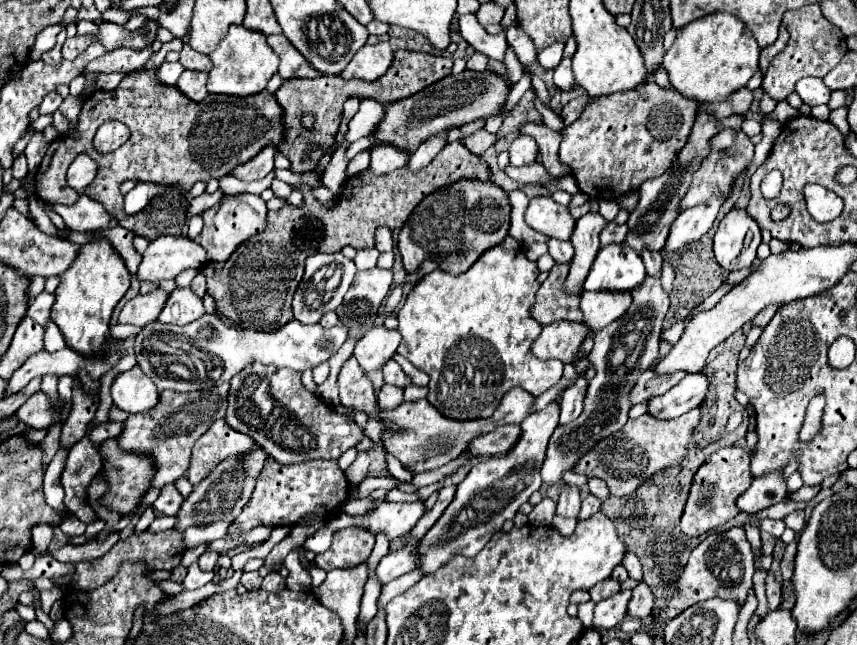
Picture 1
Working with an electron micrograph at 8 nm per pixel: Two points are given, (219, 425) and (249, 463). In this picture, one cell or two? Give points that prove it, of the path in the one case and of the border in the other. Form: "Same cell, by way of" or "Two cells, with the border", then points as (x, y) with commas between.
Two cells, with the border (194, 485), (204, 480), (224, 458), (229, 458), (233, 455), (244, 455), (257, 447), (257, 445)

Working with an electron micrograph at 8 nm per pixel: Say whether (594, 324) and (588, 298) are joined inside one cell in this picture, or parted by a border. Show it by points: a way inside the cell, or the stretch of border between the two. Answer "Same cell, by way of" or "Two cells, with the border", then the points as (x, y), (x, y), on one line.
Same cell, by way of (596, 311)

